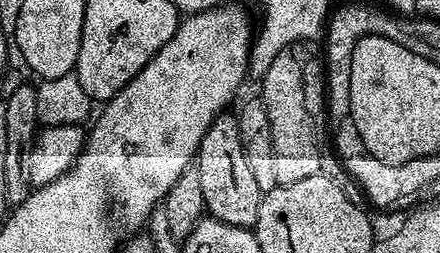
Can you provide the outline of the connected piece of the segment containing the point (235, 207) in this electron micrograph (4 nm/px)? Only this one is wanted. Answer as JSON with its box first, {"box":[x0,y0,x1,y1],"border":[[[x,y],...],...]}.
{"box":[194,113,262,228],"border":[[[221,113],[206,129],[206,137],[202,137],[199,152],[194,160],[195,170],[202,177],[202,197],[204,210],[211,218],[235,227],[255,228],[258,221],[258,209],[262,192],[258,189],[258,181],[246,162],[240,136],[240,120],[235,114]]]}

